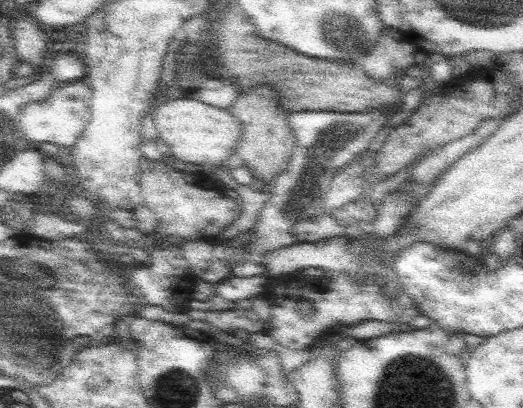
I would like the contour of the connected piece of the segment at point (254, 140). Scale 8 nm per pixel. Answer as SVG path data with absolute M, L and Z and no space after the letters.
M267 85L252 87L250 91L240 91L230 113L242 122L240 141L236 146L235 159L249 167L256 179L261 179L268 186L286 170L295 150L296 138L289 126L286 113L278 105L279 93Z

